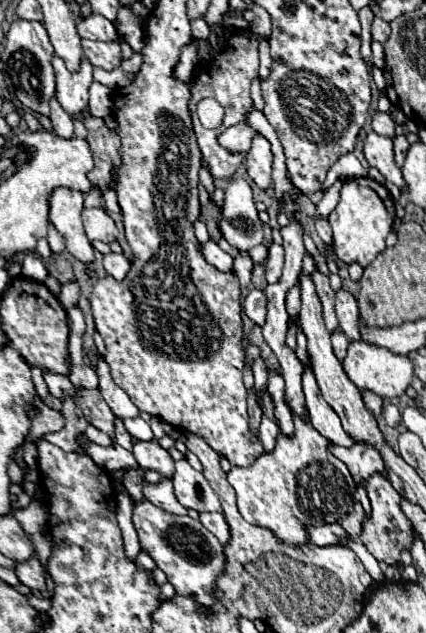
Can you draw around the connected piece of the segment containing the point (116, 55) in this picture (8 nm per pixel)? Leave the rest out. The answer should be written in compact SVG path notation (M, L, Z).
M82 39L82 47L84 47L84 55L94 67L112 71L122 63L122 53L120 53L120 47L116 47L116 41Z

